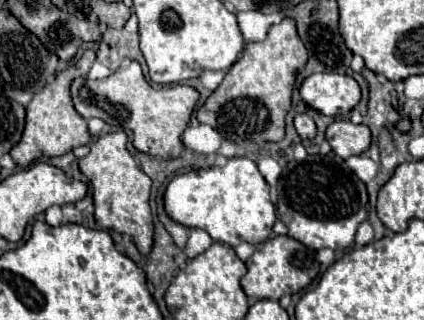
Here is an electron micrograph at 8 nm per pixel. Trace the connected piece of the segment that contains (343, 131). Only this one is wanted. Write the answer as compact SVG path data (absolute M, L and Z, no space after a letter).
M338 119L328 125L326 141L336 155L348 159L352 155L362 155L370 147L372 135L366 125L354 125L346 119Z

